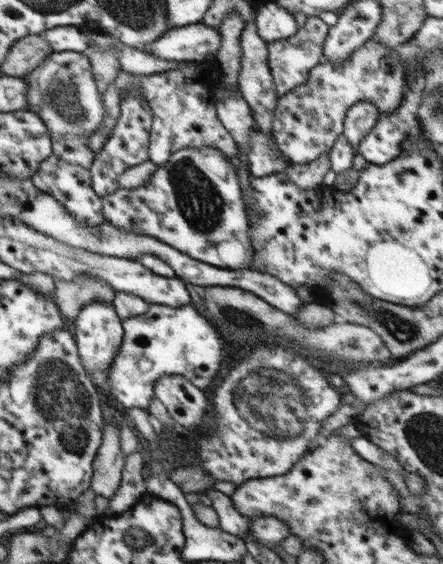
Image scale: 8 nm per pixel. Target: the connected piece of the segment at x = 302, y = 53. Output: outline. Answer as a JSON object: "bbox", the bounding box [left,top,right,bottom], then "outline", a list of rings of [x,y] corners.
{"bbox":[267,16,330,97],"outline":[[[311,16],[307,18],[305,25],[298,29],[295,37],[268,43],[267,61],[275,90],[277,90],[277,97],[281,97],[298,85],[309,81],[309,72],[322,60],[323,43],[325,43],[330,27],[319,16]]]}

